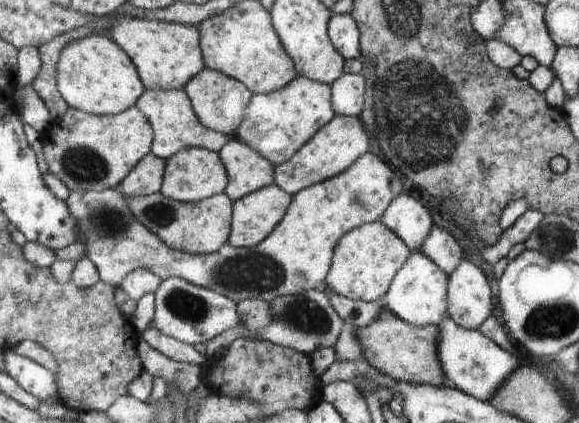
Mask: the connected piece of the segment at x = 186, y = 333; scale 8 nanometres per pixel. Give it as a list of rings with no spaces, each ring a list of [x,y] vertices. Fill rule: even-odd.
[[[180,278],[164,280],[154,294],[156,309],[152,327],[158,328],[167,336],[174,337],[190,345],[199,342],[206,344],[216,336],[232,330],[232,328],[242,328],[246,332],[245,338],[248,338],[248,340],[264,341],[264,338],[258,334],[258,329],[248,329],[248,326],[240,320],[239,303],[232,300],[232,298],[228,298],[228,296],[195,286]]]

